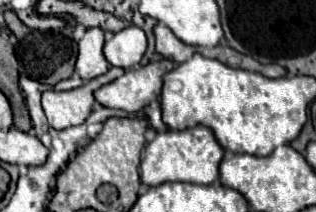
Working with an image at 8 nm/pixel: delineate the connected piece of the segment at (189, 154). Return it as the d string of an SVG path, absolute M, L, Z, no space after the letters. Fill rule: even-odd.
M193 126L181 132L159 132L143 148L143 158L139 166L139 176L145 186L157 186L163 182L193 182L211 184L217 180L219 162L223 158L223 148L217 144L213 132L207 126Z

